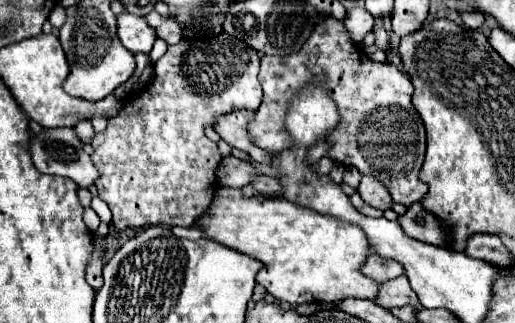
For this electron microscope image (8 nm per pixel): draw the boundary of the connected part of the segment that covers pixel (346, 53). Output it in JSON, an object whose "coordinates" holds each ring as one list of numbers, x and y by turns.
{"coordinates":[[325,18,323,22,319,22,315,26,313,34,309,36,309,40,303,44,303,48,299,52,293,52,289,56,263,56,261,72,259,72,259,80,263,86,263,102,261,102,255,118,251,120,249,134,255,140,255,144,263,150,277,152,277,150,291,146,291,140,283,128,283,116,285,116,287,104,291,100,291,94,295,94,301,84,323,78,323,80,327,80,333,100,337,102,339,114,341,114,339,128,335,128,335,132,327,138,331,142,331,150,327,154,335,162,341,162,345,166,355,166,361,174,375,176,389,190,393,202,409,206,411,202,421,200,427,194,427,184,419,180,419,170,421,170,421,164,425,158,425,128,423,128,423,120,419,118,417,110,411,104,413,86,411,86,411,80,407,78,407,74,403,74,397,66,377,64,359,52,361,50,357,46,353,46,351,40,347,38,343,22,335,20,335,18]]}

